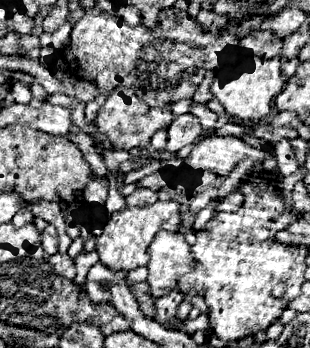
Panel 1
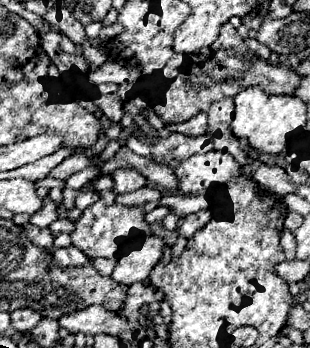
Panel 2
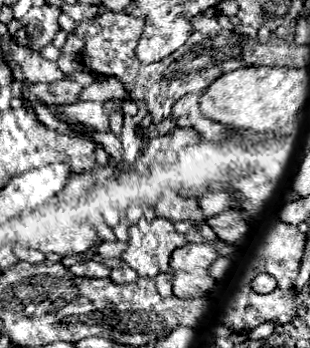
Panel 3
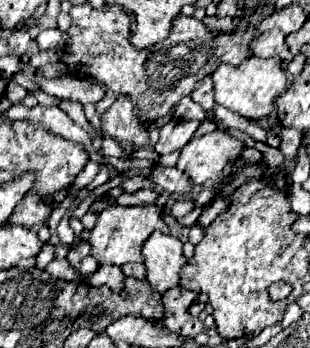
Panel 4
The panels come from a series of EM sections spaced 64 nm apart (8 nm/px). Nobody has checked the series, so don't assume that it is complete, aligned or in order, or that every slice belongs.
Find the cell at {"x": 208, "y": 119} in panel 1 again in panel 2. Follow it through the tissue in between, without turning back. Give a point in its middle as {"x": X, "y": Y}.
{"x": 198, "y": 125}

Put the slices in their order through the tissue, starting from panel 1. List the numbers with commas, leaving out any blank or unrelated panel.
1, 4, 2, 3

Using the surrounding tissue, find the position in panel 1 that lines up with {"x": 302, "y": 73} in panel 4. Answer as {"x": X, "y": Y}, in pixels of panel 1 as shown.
{"x": 299, "y": 73}

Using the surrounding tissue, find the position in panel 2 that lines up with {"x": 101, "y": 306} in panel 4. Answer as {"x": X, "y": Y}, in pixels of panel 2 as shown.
{"x": 63, "y": 290}

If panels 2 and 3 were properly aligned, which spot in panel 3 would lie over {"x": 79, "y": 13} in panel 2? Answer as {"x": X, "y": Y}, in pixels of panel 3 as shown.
{"x": 27, "y": 33}

